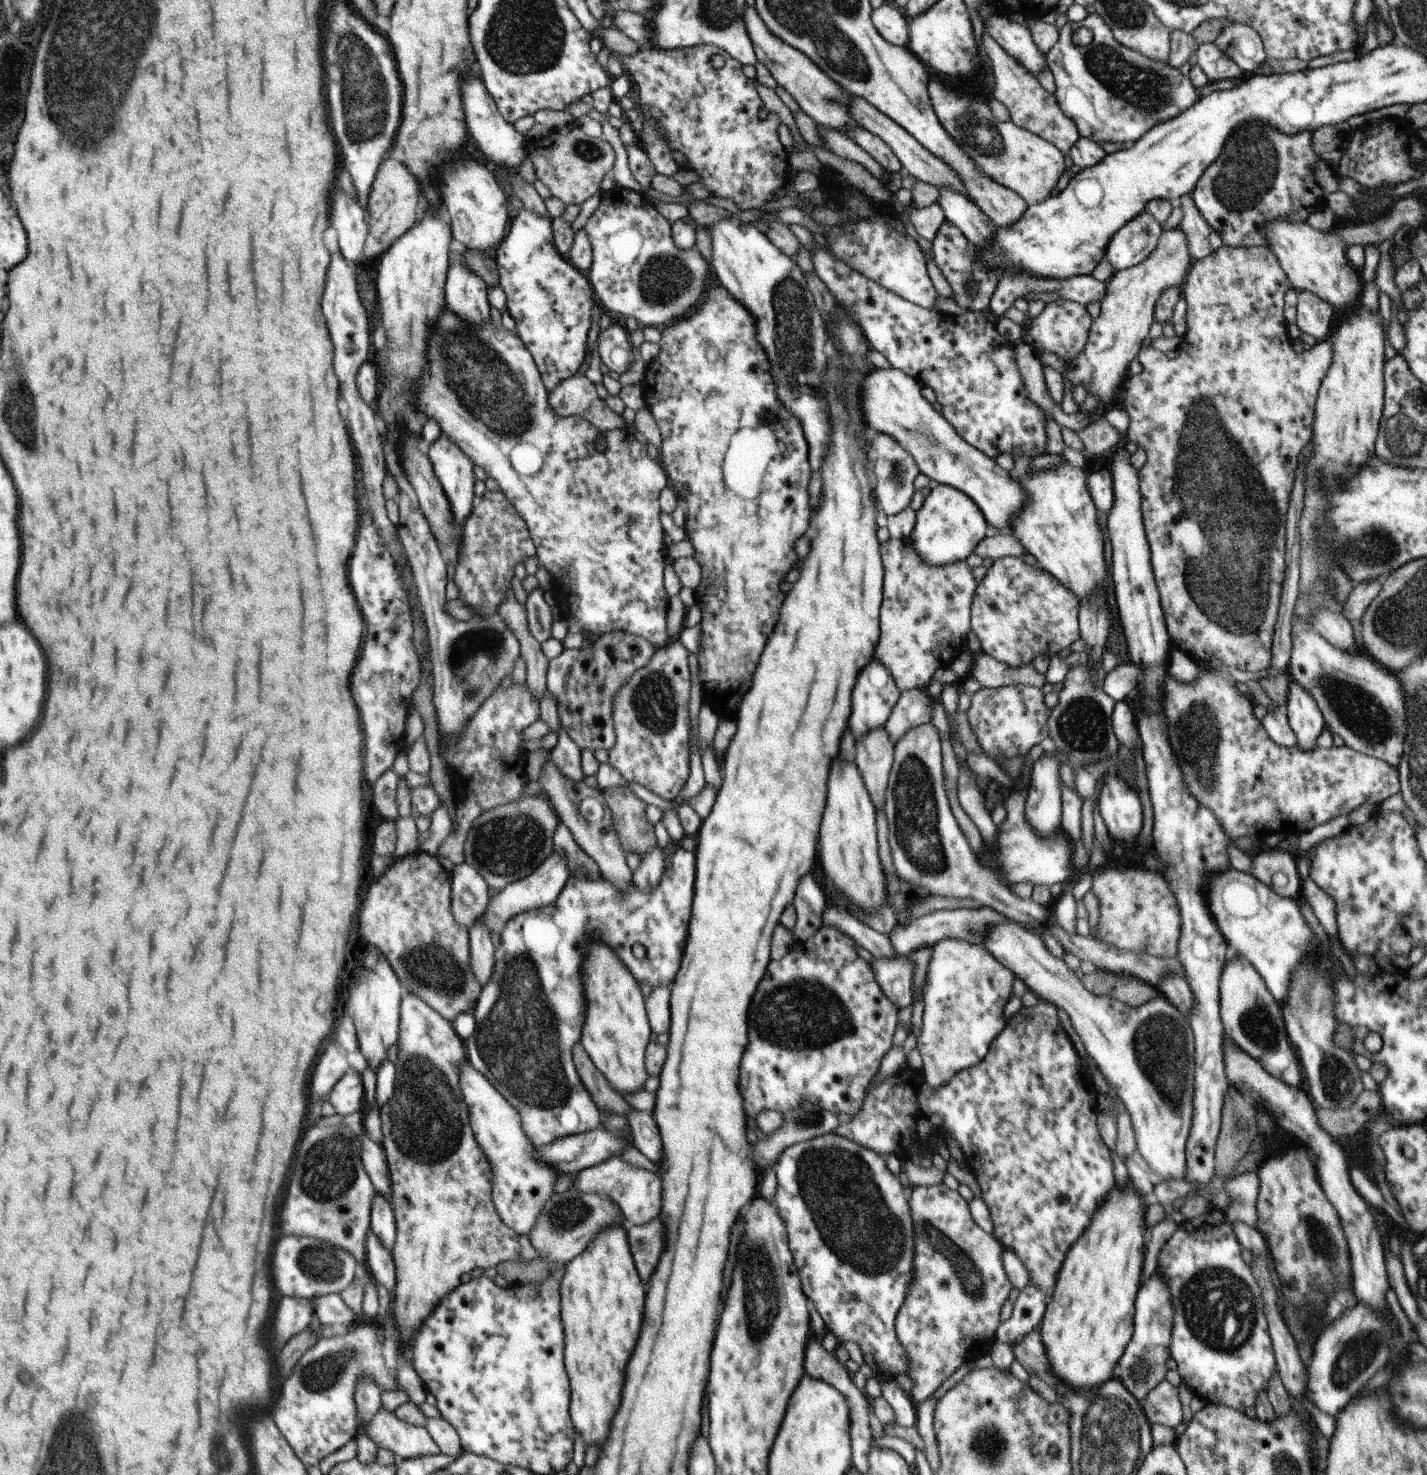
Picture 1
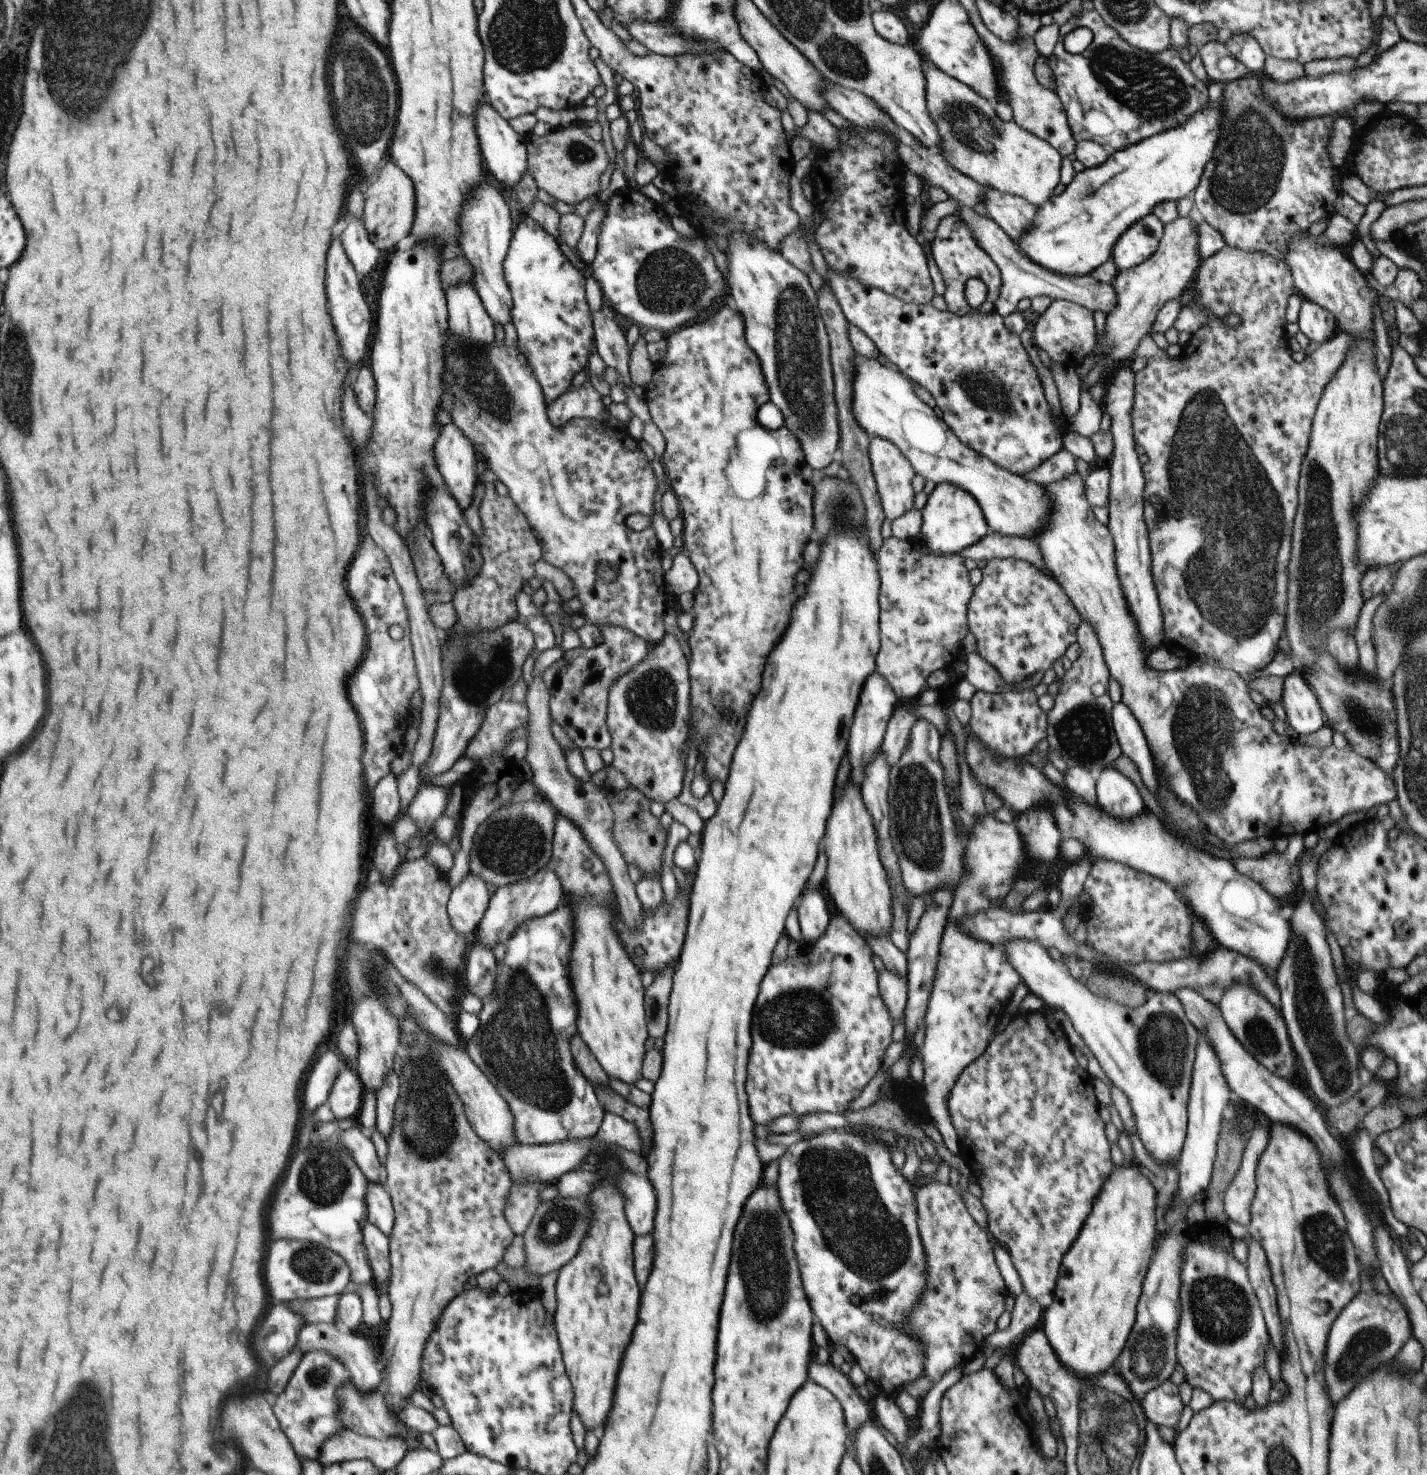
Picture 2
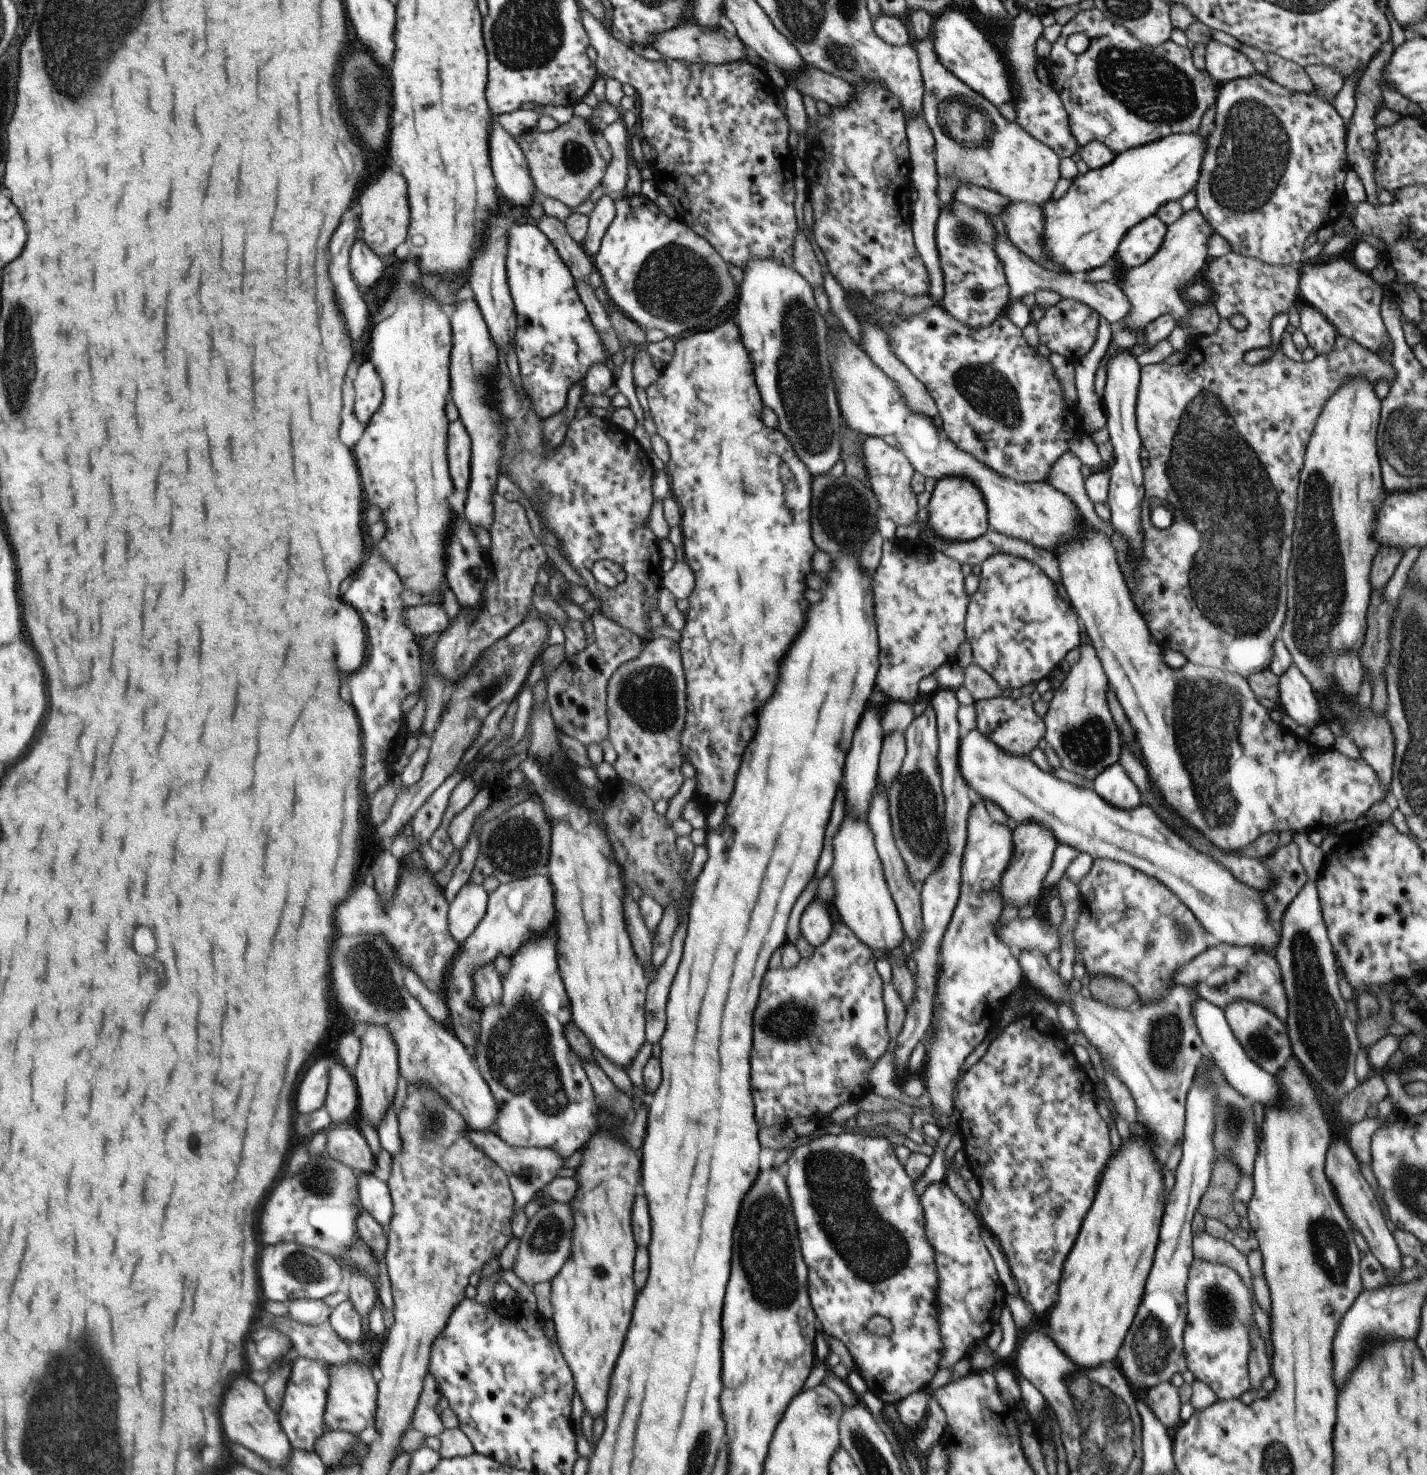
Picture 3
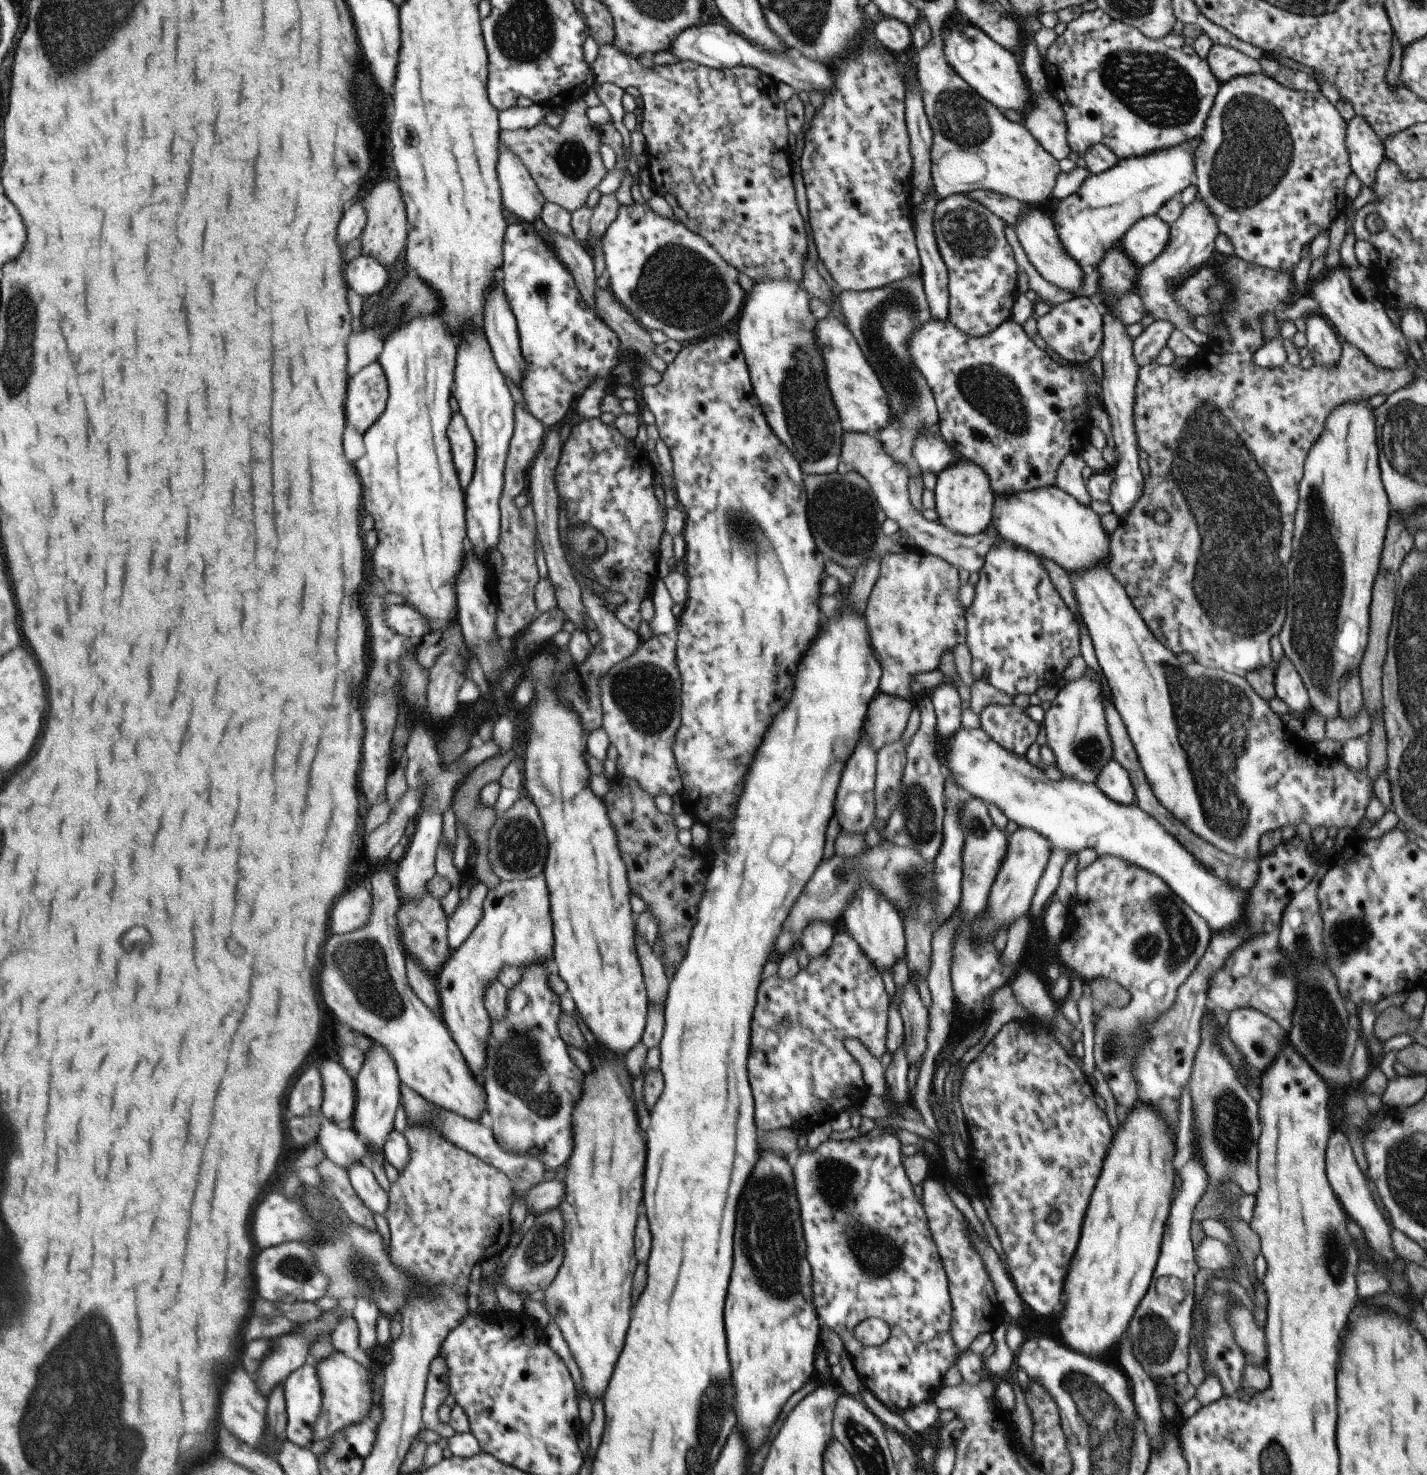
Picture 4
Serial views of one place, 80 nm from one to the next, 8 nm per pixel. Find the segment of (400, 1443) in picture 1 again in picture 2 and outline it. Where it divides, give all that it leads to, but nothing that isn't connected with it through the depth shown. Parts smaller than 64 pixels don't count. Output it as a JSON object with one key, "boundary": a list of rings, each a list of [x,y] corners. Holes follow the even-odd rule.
{"boundary":[[[351,1376],[351,1379],[344,1382],[344,1385],[338,1390],[338,1396],[340,1397],[340,1421],[344,1424],[345,1429],[351,1429],[361,1436],[373,1437],[377,1440],[385,1440],[397,1435],[403,1435],[410,1442],[410,1449],[416,1449],[417,1446],[421,1446],[438,1452],[438,1444],[432,1434],[418,1433],[407,1426],[400,1426],[403,1422],[397,1418],[397,1415],[392,1414],[385,1394],[381,1390],[375,1389],[373,1392],[363,1392],[355,1384]]]}

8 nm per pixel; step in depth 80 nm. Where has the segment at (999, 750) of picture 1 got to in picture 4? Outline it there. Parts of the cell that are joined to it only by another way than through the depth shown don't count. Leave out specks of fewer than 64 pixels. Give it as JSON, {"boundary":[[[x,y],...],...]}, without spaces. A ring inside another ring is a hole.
{"boundary":[[[1014,704],[987,705],[978,714],[981,730],[1001,748],[1024,756],[1037,736],[1038,723],[1029,720]]]}

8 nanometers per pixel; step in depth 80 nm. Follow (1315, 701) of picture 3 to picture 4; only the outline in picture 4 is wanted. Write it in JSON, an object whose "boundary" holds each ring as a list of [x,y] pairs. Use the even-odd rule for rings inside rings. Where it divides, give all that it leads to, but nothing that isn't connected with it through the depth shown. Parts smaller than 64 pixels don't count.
{"boundary":[[[1281,657],[1273,672],[1274,696],[1288,706],[1289,712],[1300,718],[1311,712],[1307,691],[1289,659]]]}

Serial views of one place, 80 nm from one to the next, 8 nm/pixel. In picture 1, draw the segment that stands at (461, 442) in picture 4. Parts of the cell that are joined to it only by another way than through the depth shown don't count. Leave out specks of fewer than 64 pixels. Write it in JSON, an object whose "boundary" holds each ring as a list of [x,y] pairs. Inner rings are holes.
{"boundary":[[[441,433],[429,446],[434,472],[451,501],[456,523],[464,526],[470,518],[475,500],[475,463],[459,445]]]}

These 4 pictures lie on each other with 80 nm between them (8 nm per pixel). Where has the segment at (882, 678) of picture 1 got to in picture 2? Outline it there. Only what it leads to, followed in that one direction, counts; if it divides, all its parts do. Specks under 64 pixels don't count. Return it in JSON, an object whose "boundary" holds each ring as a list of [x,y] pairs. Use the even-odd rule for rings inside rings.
{"boundary":[[[877,673],[871,674],[867,684],[863,684],[863,692],[859,694],[859,708],[855,710],[851,730],[849,730],[849,744],[847,744],[847,760],[850,766],[848,780],[859,789],[859,792],[864,779],[865,766],[874,753],[880,750],[887,721],[891,718],[897,703],[896,696],[888,688],[882,676]]]}

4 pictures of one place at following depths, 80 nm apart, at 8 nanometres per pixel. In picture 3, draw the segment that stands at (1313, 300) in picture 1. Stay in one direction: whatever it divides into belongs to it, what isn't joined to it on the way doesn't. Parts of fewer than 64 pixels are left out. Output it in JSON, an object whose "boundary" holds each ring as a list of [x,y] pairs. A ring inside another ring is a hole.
{"boundary":[[[1303,302],[1299,304],[1299,322],[1299,328],[1304,334],[1309,348],[1313,348],[1316,355],[1328,353],[1334,346],[1337,336],[1334,326],[1317,309]]]}

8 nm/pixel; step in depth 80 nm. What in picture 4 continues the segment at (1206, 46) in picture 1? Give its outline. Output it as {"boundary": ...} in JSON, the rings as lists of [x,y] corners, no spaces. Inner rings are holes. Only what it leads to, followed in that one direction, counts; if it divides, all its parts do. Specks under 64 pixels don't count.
{"boundary":[[[1213,43],[1204,58],[1220,84],[1235,77],[1261,73],[1260,62],[1229,46]]]}

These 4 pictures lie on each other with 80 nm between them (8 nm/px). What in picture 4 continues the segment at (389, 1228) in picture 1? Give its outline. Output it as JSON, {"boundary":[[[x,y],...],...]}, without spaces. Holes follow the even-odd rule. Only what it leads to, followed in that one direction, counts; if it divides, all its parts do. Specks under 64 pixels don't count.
{"boundary":[[[366,1162],[353,1163],[348,1168],[350,1181],[356,1188],[357,1194],[363,1202],[373,1211],[380,1214],[387,1212],[390,1205],[390,1196],[379,1186],[373,1170]]]}

